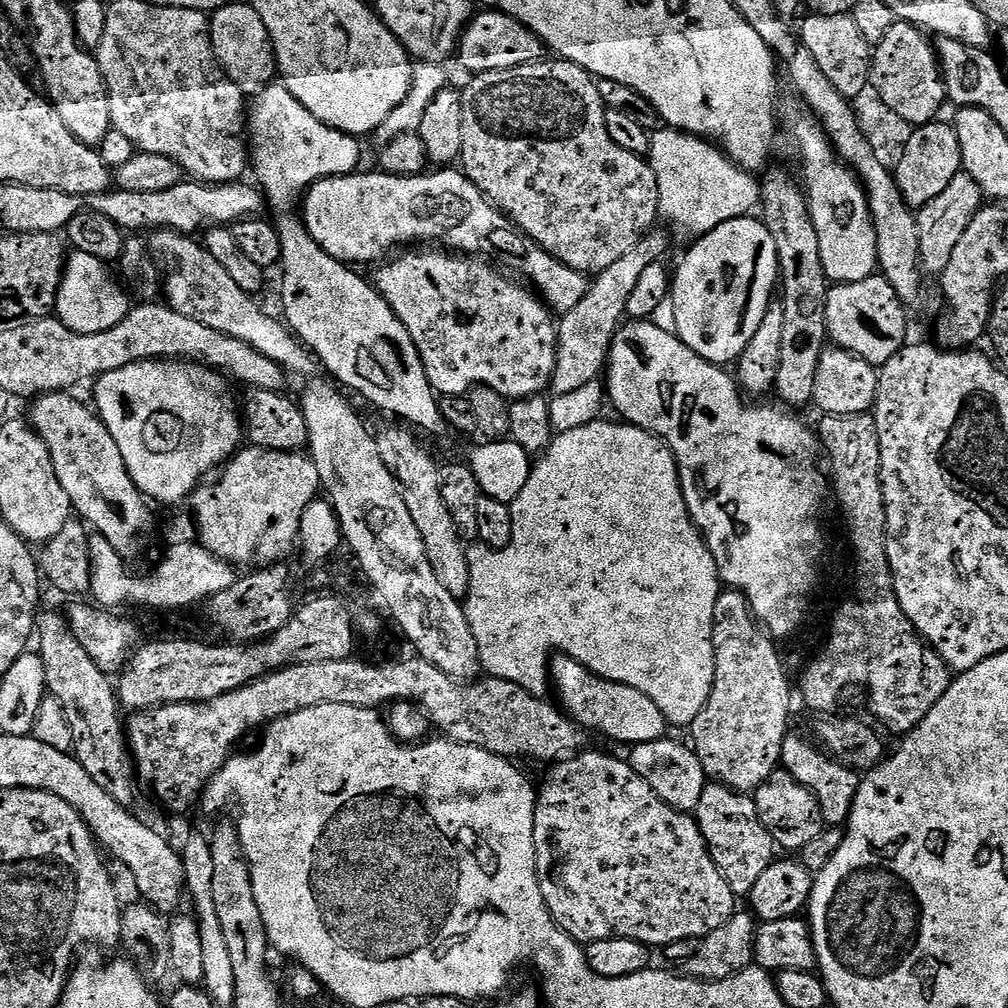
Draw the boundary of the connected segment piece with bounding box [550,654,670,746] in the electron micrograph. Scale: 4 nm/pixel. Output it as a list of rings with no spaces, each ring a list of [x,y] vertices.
[[[560,654],[551,661],[550,680],[551,683],[556,683],[556,688],[560,691],[559,703],[563,711],[586,730],[594,728],[598,732],[605,732],[612,739],[628,744],[627,746],[662,740],[669,735],[670,725],[664,719],[662,710],[658,710],[658,706],[654,706],[654,702],[646,698],[646,694],[625,684],[615,684],[613,680],[595,676],[573,656]]]

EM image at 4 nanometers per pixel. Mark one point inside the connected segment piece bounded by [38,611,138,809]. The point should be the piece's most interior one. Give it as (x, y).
(91, 702)

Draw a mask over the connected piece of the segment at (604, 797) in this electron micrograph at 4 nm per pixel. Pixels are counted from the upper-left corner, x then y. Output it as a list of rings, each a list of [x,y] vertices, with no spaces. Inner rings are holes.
[[[581,750],[559,762],[551,765],[552,773],[544,780],[544,785],[539,785],[536,797],[536,854],[538,857],[538,871],[540,885],[542,886],[542,898],[544,905],[548,907],[548,913],[552,920],[565,934],[581,945],[587,946],[599,940],[610,938],[630,938],[634,942],[647,944],[649,949],[660,950],[670,942],[678,942],[682,938],[694,938],[700,940],[718,930],[718,926],[725,924],[737,911],[738,897],[730,890],[726,878],[720,873],[720,867],[714,862],[714,858],[708,849],[708,843],[704,841],[702,830],[696,824],[695,815],[687,812],[679,812],[672,808],[657,794],[644,780],[642,774],[638,774],[627,759],[619,760],[608,752],[588,752]]]

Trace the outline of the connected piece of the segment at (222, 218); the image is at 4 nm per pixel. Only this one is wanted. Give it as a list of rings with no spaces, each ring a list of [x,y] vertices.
[[[184,180],[180,184],[175,185],[174,187],[168,187],[166,190],[154,190],[153,192],[133,192],[131,190],[109,190],[106,192],[100,193],[98,196],[91,197],[90,200],[90,208],[93,212],[101,212],[106,218],[110,218],[112,220],[113,225],[117,229],[120,230],[129,230],[128,228],[144,228],[146,226],[152,228],[151,230],[166,230],[170,229],[173,231],[180,231],[185,234],[194,234],[195,231],[200,229],[201,226],[203,228],[216,225],[216,226],[224,226],[227,224],[232,224],[238,222],[242,219],[257,215],[257,212],[261,206],[264,206],[264,196],[263,193],[255,186],[248,185],[248,182],[241,181],[233,181],[231,184],[220,184],[220,185],[207,185],[205,183],[196,181],[196,180]]]

